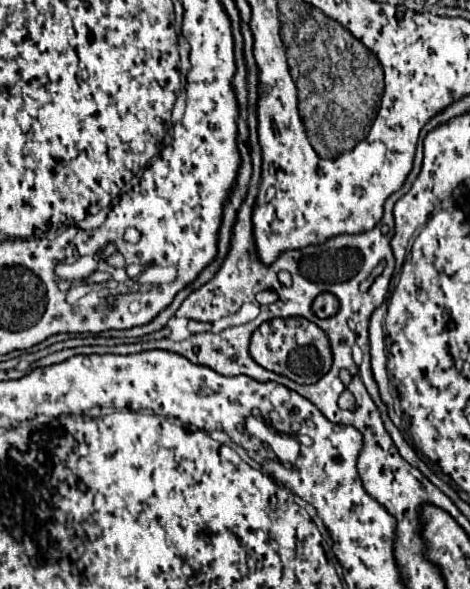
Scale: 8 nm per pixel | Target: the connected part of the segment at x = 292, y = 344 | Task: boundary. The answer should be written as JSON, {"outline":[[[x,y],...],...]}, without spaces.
{"outline":[[[304,317],[270,319],[262,323],[250,341],[252,359],[268,371],[284,375],[296,383],[316,383],[332,367],[332,351],[326,333],[312,321]]]}

